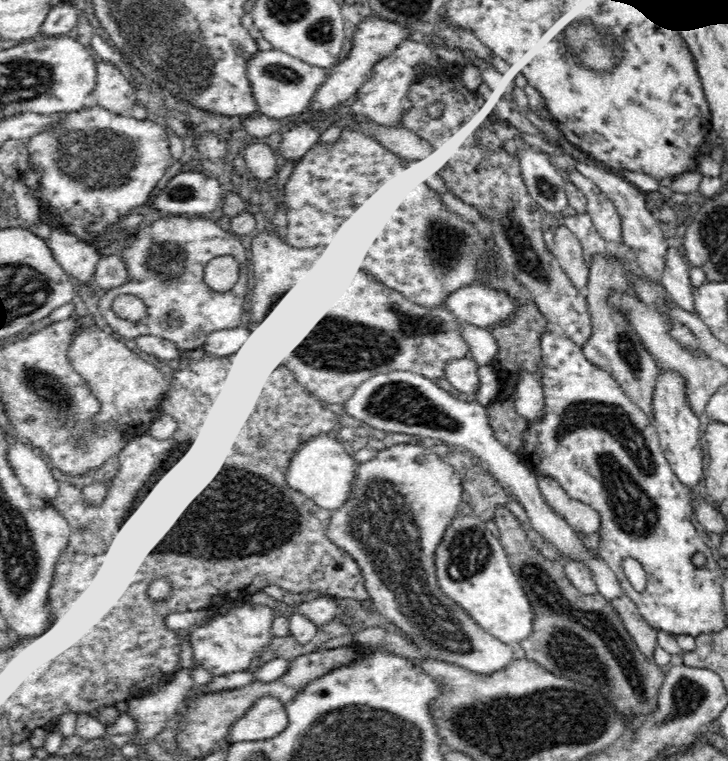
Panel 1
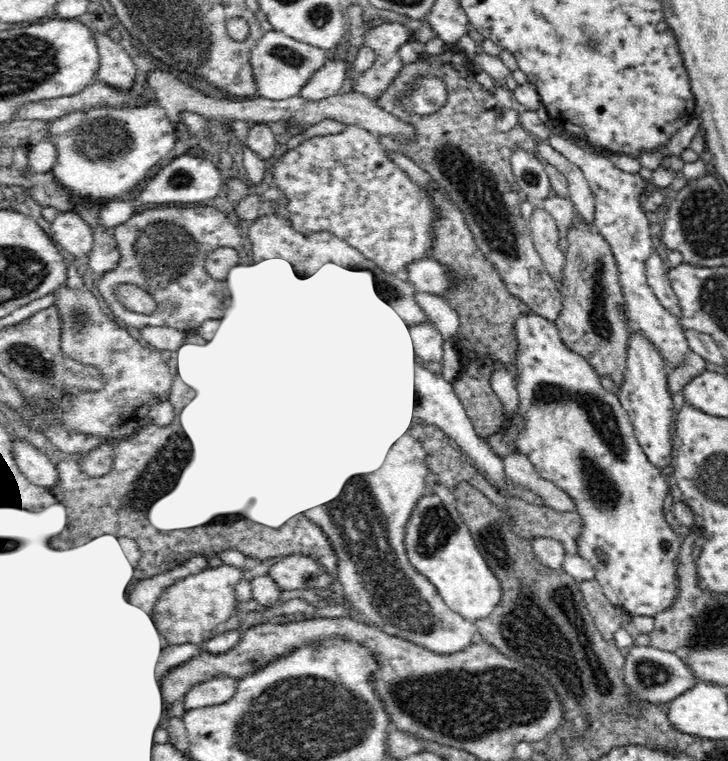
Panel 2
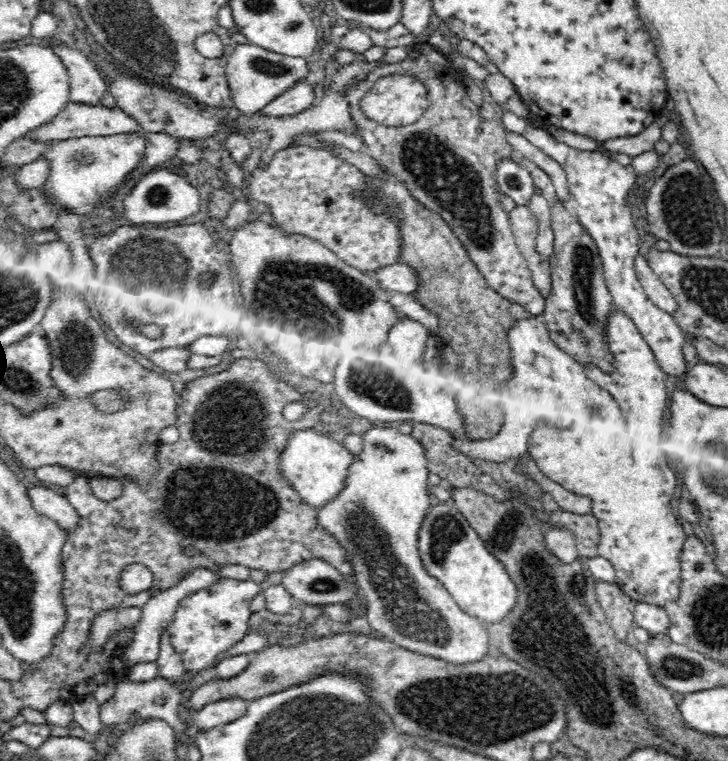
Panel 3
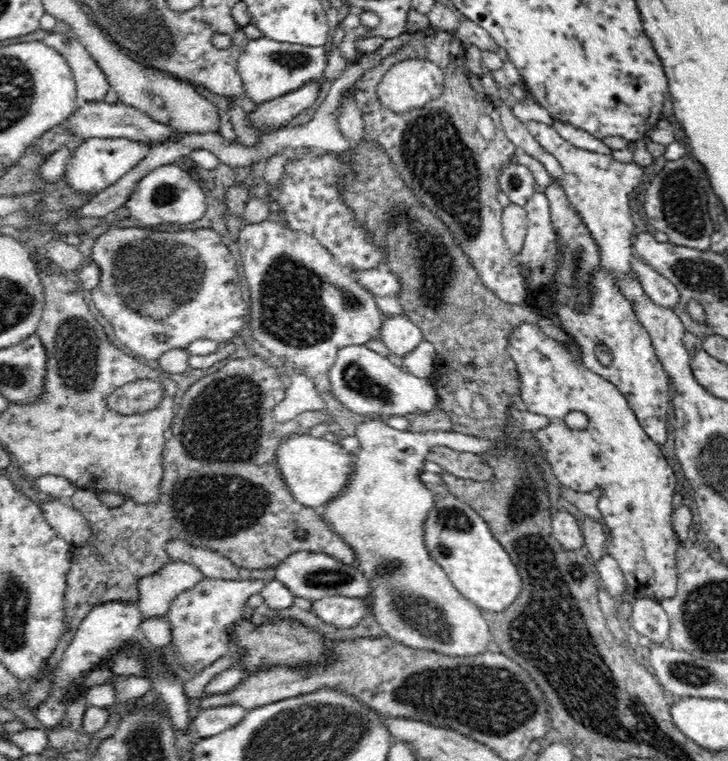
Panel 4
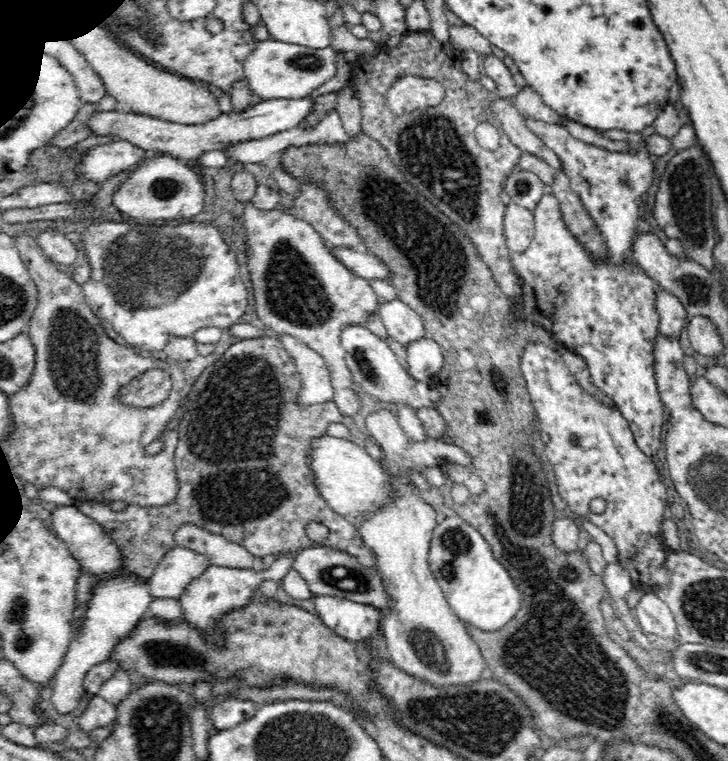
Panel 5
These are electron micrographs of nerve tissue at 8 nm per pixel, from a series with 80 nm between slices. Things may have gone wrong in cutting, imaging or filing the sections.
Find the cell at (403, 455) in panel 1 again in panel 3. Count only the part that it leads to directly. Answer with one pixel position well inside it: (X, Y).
(376, 519)

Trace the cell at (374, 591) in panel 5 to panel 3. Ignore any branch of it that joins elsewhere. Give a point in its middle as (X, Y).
(314, 582)

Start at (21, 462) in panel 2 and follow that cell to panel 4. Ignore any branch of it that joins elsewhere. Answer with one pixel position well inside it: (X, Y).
(68, 523)

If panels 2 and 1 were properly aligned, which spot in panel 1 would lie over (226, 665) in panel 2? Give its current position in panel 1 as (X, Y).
(271, 699)

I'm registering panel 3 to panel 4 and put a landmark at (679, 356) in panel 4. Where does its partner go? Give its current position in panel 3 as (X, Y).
(681, 367)

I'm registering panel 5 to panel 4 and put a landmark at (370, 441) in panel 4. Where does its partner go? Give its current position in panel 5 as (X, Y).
(382, 443)

